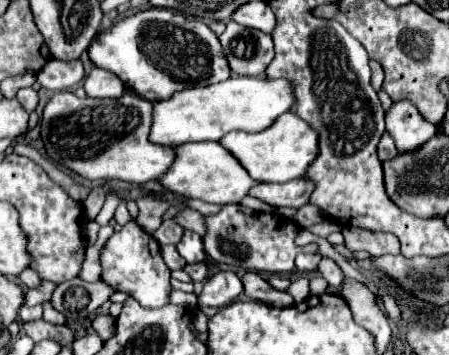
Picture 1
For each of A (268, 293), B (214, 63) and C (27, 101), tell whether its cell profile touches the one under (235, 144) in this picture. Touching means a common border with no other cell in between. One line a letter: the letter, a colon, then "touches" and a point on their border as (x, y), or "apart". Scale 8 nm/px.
A: apart
B: apart
C: apart

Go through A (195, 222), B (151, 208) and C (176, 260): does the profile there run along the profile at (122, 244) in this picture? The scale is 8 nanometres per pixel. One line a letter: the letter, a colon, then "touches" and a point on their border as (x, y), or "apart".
A: apart
B: touches (143, 228)
C: touches (163, 260)

